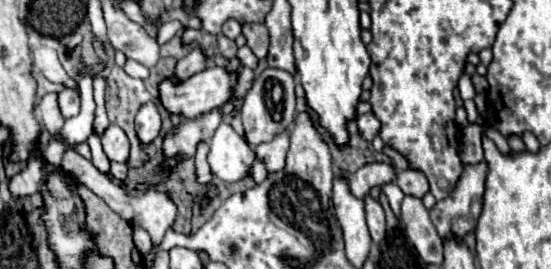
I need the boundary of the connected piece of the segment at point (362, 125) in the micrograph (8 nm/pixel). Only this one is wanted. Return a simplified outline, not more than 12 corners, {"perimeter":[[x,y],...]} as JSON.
{"perimeter":[[372,112],[358,116],[360,136],[368,142],[380,132]]}

